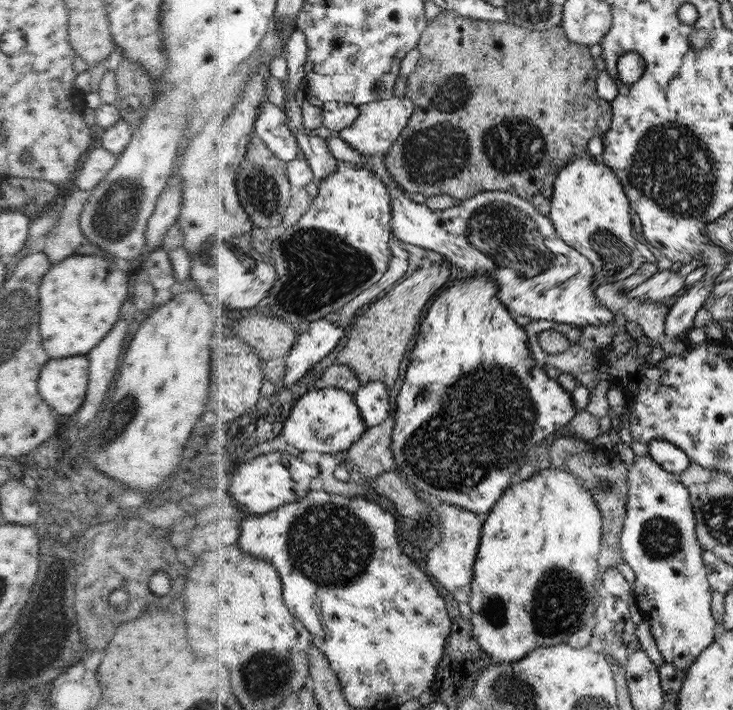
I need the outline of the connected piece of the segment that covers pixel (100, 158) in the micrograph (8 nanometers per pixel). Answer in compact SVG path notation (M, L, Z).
M103 146L91 148L83 157L74 181L79 189L92 192L116 164L117 157Z

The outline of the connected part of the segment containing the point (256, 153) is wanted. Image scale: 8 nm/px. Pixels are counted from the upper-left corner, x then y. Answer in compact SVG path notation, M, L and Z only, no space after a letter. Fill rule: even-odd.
M256 134L250 142L250 152L241 167L242 172L238 174L238 191L241 194L242 205L246 207L250 218L260 227L280 226L286 218L292 200L289 163L278 158L266 141Z

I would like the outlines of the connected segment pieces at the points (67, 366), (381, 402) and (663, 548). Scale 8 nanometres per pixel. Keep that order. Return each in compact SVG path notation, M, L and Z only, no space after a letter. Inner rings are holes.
M87 354L48 359L38 378L38 390L54 412L74 414L86 397L89 381Z
M374 381L363 387L356 394L362 415L368 423L368 428L384 424L390 418L392 394L390 388L382 381Z
M649 455L638 456L628 468L628 500L626 518L620 540L622 559L632 567L636 579L632 584L638 609L650 626L664 662L686 670L714 640L712 610L713 589L709 585L704 562L704 546L697 540L697 518L693 512L689 489L675 474L666 472Z

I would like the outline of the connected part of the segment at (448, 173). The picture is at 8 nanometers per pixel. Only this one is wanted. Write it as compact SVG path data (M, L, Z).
M443 10L437 17L429 22L425 35L419 44L423 53L422 61L418 69L410 75L407 97L415 103L415 116L410 122L409 128L398 139L392 152L385 160L394 180L400 183L401 188L408 194L423 193L427 198L433 195L449 195L462 201L470 199L483 191L505 191L531 201L534 196L541 193L544 183L553 178L561 168L566 167L572 161L572 155L579 155L587 150L589 140L601 137L612 127L613 107L610 101L596 96L596 78L598 70L594 68L594 58L588 50L588 45L571 41L564 28L556 25L546 30L528 30L524 27L512 25L509 21L483 21L463 17L456 11Z

